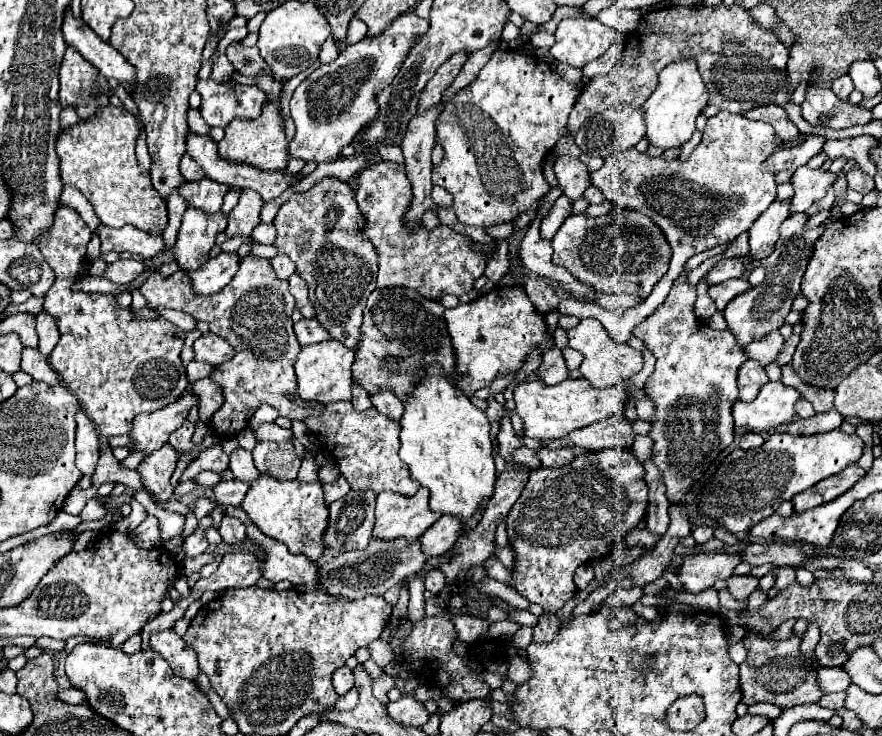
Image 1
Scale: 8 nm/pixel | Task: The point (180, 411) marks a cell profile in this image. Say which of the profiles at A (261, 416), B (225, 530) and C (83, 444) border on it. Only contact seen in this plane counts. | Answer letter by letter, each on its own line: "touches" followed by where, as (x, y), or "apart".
A: apart
B: apart
C: apart

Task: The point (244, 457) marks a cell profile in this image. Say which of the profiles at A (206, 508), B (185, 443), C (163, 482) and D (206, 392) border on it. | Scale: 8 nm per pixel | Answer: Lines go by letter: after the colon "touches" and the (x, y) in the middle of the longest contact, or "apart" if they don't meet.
A: apart
B: apart
C: apart
D: apart

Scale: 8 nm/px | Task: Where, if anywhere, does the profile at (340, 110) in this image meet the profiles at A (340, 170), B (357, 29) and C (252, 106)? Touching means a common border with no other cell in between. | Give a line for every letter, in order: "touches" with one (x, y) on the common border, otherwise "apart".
A: touches (328, 161)
B: touches (355, 43)
C: apart

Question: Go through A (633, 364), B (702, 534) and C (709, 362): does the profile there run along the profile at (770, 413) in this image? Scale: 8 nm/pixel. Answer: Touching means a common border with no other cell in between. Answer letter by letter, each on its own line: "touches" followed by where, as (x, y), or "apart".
A: apart
B: apart
C: touches (732, 410)

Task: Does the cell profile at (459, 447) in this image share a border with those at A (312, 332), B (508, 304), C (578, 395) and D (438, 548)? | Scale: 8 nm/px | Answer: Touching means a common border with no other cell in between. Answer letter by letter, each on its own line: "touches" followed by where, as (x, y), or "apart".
A: apart
B: touches (460, 390)
C: apart
D: touches (456, 515)

